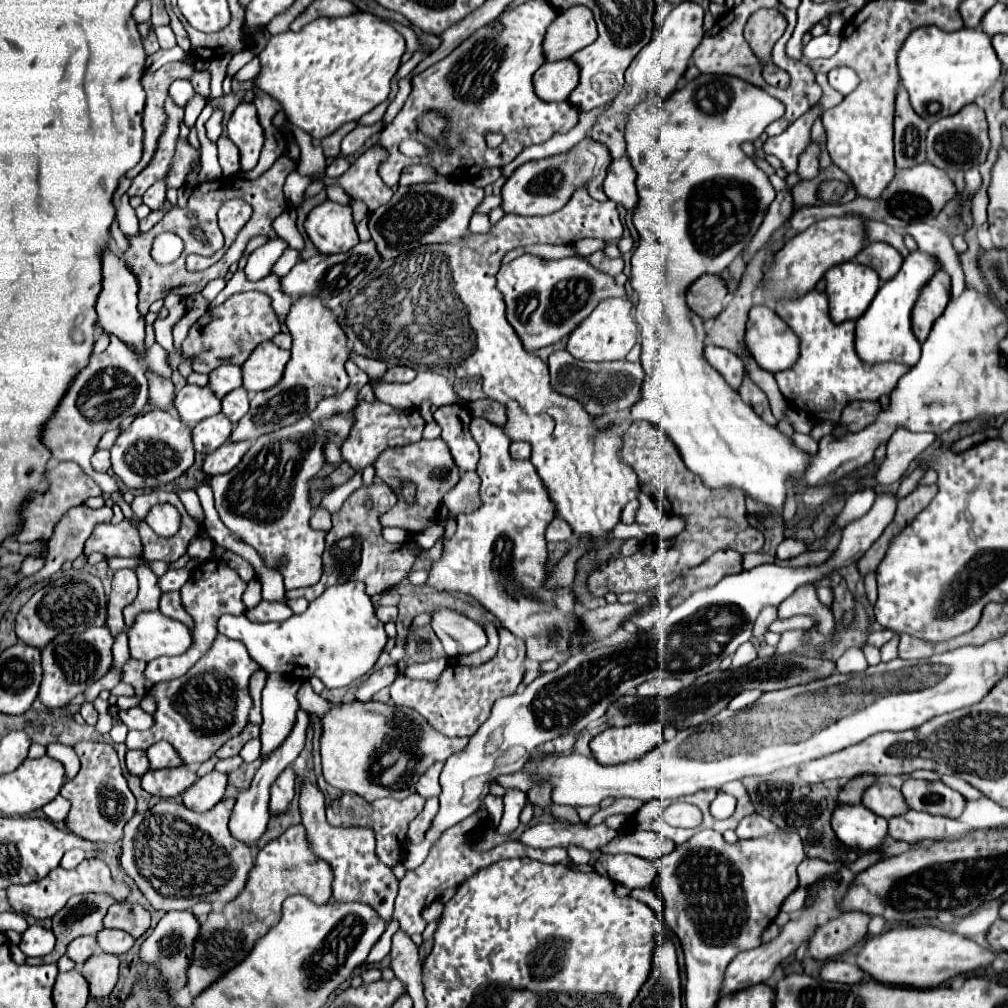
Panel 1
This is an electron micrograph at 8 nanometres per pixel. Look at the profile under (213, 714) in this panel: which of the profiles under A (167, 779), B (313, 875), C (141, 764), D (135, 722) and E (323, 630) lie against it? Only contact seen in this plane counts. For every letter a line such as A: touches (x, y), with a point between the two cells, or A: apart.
A: touches (189, 765)
B: apart
C: touches (136, 749)
D: touches (144, 729)
E: touches (245, 648)

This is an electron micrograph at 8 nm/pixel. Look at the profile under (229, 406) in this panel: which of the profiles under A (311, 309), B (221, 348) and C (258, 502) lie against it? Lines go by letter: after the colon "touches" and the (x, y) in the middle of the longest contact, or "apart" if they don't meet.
A: touches (247, 411)
B: apart
C: apart

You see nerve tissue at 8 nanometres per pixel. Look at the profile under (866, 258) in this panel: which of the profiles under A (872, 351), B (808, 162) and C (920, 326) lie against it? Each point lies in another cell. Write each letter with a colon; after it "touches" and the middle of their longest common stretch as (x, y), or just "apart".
A: touches (895, 273)
B: apart
C: apart

